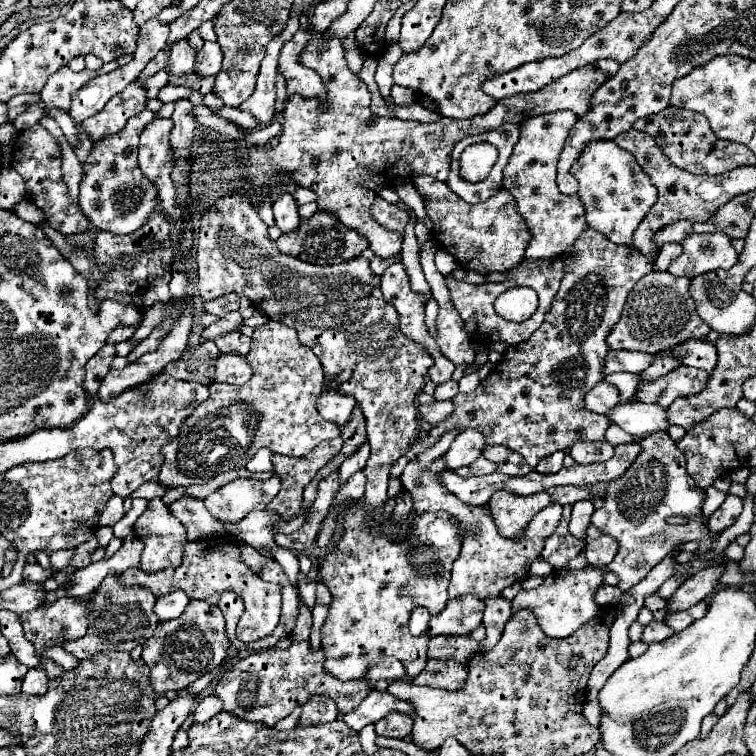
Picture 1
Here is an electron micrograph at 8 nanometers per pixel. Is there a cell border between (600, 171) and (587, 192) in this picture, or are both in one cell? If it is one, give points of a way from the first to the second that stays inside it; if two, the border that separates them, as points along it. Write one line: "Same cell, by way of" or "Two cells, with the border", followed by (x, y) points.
Same cell, by way of (592, 182)

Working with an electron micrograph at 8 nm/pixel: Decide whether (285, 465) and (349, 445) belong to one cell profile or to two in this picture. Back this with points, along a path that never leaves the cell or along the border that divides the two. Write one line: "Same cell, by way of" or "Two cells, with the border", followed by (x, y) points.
Two cells, with the border (314, 477), (323, 466), (327, 465), (327, 462), (333, 456), (336, 456), (341, 451), (343, 439), (340, 437)

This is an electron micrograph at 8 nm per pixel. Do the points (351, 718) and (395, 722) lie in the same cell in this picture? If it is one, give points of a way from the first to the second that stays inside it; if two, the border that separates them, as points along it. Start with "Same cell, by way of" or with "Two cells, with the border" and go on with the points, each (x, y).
Two cells, with the border (374, 724), (375, 722), (377, 722), (377, 720), (380, 720), (384, 715), (387, 715), (389, 712), (394, 711), (404, 712), (413, 719)

